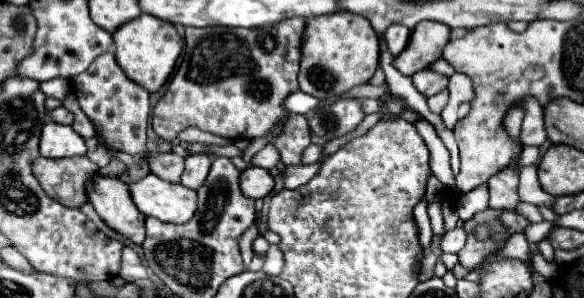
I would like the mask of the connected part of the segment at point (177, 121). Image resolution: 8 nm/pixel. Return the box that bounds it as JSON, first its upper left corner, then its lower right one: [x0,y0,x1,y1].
[152,17,310,165]

